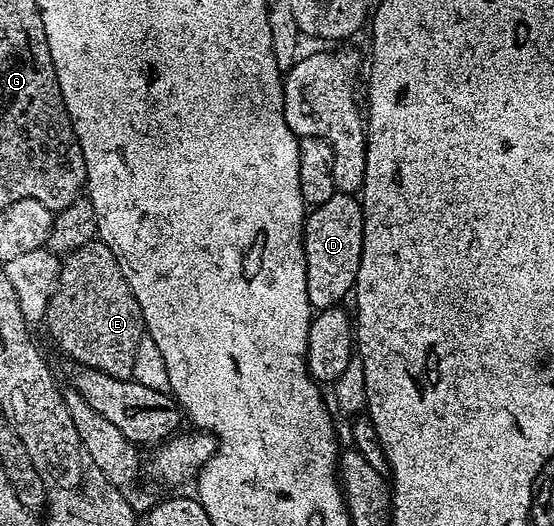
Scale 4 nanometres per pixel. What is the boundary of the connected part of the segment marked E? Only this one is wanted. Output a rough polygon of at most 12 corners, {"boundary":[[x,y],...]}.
{"boundary":[[101,239],[65,254],[44,326],[131,380],[142,308]]}

